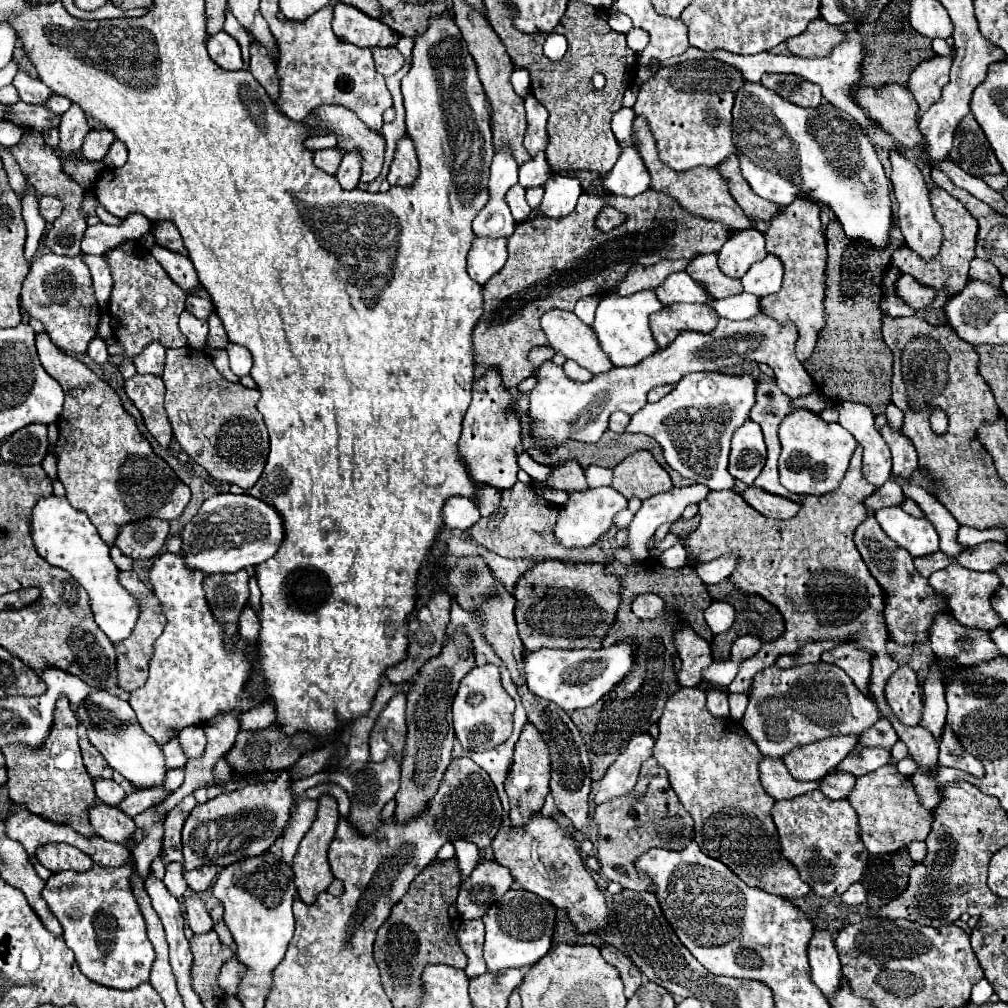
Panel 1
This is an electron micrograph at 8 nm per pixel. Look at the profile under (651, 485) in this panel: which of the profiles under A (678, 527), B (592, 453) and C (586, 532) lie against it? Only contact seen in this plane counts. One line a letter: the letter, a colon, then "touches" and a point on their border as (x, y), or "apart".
A: apart
B: touches (655, 461)
C: touches (618, 493)

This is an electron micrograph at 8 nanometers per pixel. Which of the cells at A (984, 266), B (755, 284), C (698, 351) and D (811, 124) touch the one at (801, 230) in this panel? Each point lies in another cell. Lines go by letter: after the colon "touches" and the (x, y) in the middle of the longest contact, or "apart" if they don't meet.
A: apart
B: touches (782, 275)
C: touches (785, 322)
D: touches (805, 199)

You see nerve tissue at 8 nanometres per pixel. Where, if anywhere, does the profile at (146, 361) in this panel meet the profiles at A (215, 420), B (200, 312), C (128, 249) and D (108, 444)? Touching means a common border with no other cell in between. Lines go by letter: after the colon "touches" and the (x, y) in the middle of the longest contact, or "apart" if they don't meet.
A: touches (164, 362)
B: apart
C: touches (147, 345)
D: apart

